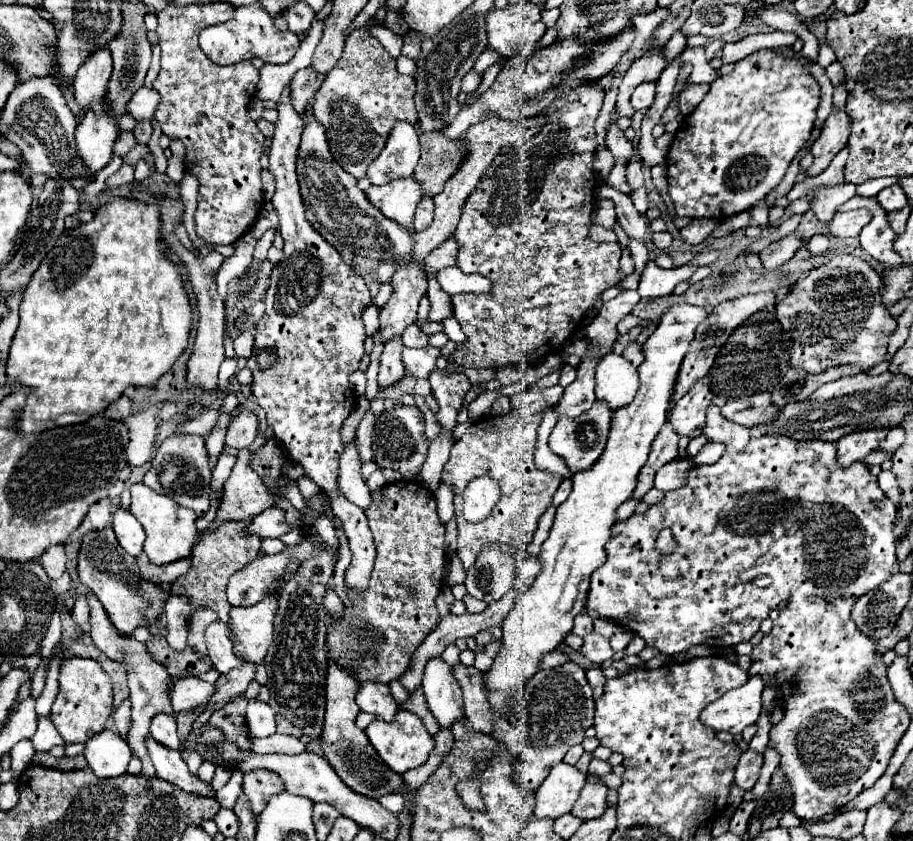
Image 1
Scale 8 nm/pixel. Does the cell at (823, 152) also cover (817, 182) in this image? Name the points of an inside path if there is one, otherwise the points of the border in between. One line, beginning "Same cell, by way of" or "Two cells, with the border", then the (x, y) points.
Two cells, with the border (807, 177), (815, 177), (821, 174), (821, 172), (824, 172), (829, 167), (831, 160), (833, 160), (833, 158), (846, 145), (848, 145)

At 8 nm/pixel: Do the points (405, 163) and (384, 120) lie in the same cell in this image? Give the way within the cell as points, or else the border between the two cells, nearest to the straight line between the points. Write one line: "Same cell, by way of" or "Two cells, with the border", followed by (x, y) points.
Two cells, with the border (366, 176), (367, 168), (379, 157), (395, 124), (397, 122), (408, 122), (409, 124), (416, 125)

